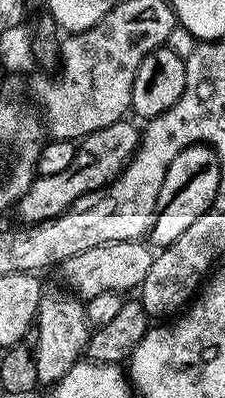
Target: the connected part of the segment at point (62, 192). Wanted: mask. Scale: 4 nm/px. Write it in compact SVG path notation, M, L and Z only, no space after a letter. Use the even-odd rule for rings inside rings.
M123 121L106 128L104 135L105 138L110 138L110 143L114 148L104 148L91 163L84 164L79 171L74 169L69 173L43 174L41 177L35 178L26 196L16 204L16 211L22 214L21 222L23 224L49 223L50 220L56 219L60 215L65 215L79 199L89 196L95 189L109 188L110 184L122 174L126 164L133 159L134 152L138 149L140 142L139 128L134 128L129 121Z

